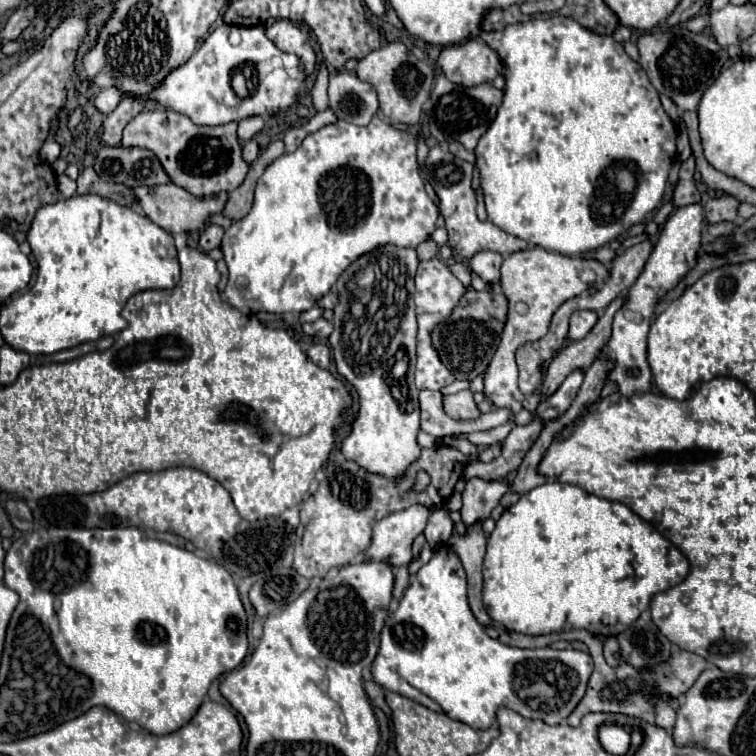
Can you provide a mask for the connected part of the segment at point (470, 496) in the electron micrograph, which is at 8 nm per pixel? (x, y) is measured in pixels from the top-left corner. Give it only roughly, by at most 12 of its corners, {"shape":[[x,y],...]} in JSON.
{"shape":[[466,481],[466,527],[484,523],[506,491],[504,481]]}

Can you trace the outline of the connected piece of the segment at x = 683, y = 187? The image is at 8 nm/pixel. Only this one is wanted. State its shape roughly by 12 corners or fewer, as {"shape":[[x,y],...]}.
{"shape":[[684,163],[672,195],[674,207],[700,201],[692,163]]}

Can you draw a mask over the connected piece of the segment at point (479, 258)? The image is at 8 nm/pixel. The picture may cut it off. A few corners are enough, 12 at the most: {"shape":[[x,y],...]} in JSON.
{"shape":[[480,251],[468,263],[486,283],[500,281],[504,257],[496,251]]}

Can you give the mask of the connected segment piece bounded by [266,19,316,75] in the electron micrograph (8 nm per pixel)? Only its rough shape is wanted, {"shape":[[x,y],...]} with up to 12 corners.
{"shape":[[276,21],[266,37],[284,53],[300,57],[306,75],[314,71],[316,55],[306,33]]}

